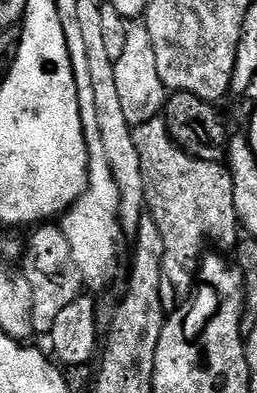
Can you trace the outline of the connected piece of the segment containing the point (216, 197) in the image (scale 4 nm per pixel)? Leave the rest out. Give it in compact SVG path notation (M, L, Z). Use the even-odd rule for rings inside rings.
M162 117L135 127L134 140L136 153L140 153L140 173L146 190L144 207L164 237L162 274L174 275L175 281L182 283L186 275L193 276L197 272L202 256L207 254L206 239L215 243L218 246L215 248L222 253L233 252L240 242L232 177L221 162L198 160L178 147Z

